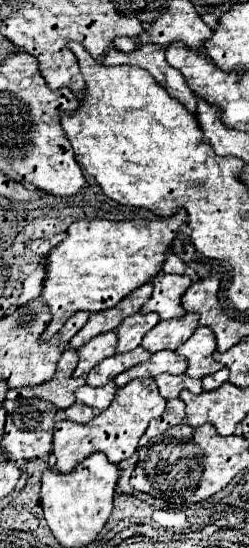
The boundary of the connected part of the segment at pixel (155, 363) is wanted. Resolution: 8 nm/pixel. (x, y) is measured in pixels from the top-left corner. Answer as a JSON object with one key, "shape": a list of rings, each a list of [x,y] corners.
{"shape":[[[163,350],[163,352],[155,352],[151,354],[151,358],[143,364],[135,364],[135,368],[129,368],[127,372],[121,372],[119,376],[115,376],[115,384],[117,388],[123,388],[127,382],[135,380],[135,378],[147,378],[147,376],[157,376],[163,372],[169,374],[183,374],[187,368],[187,362],[183,356],[179,356],[173,350]]]}

